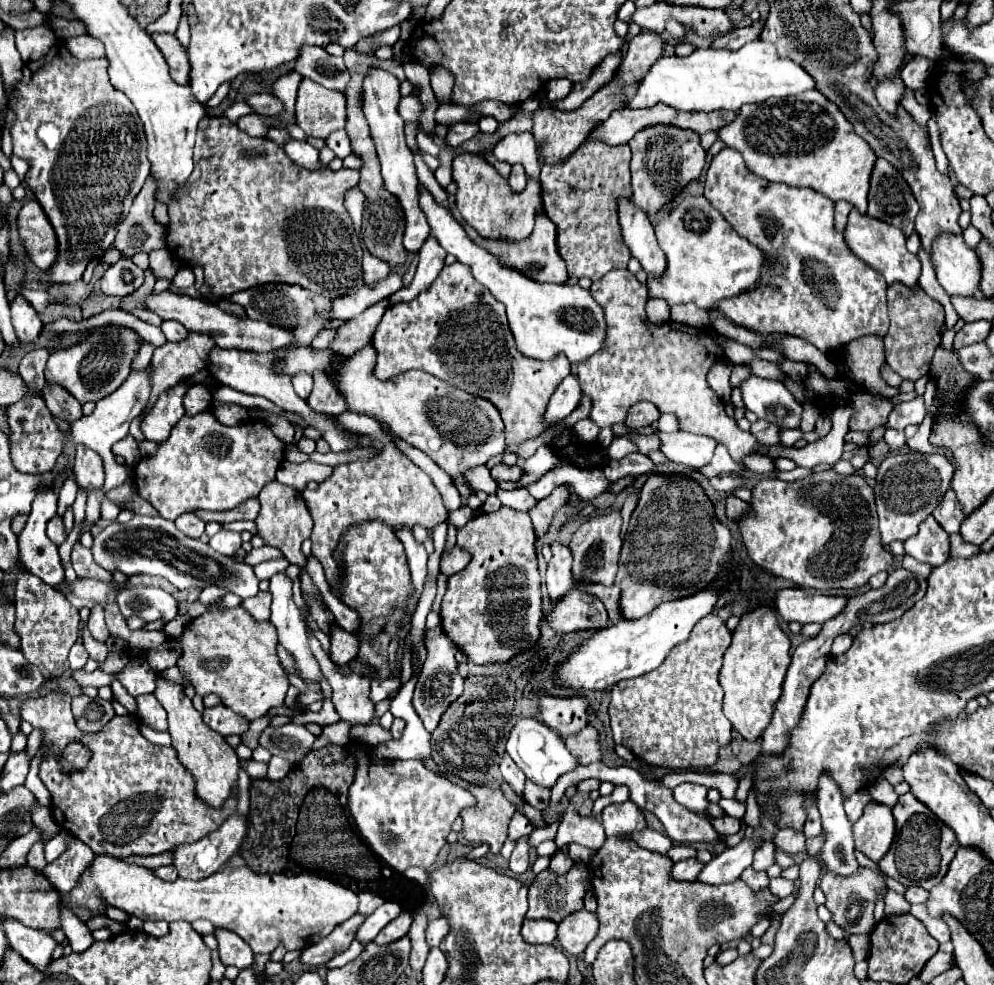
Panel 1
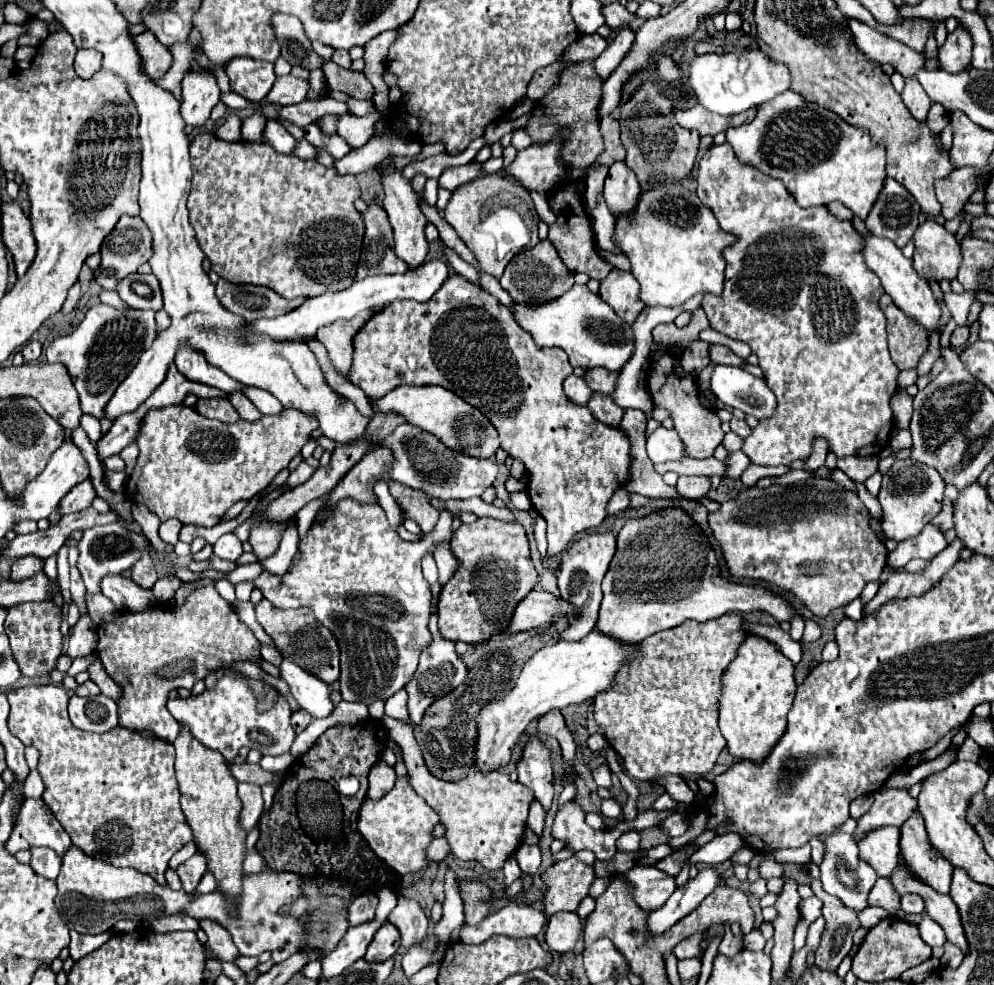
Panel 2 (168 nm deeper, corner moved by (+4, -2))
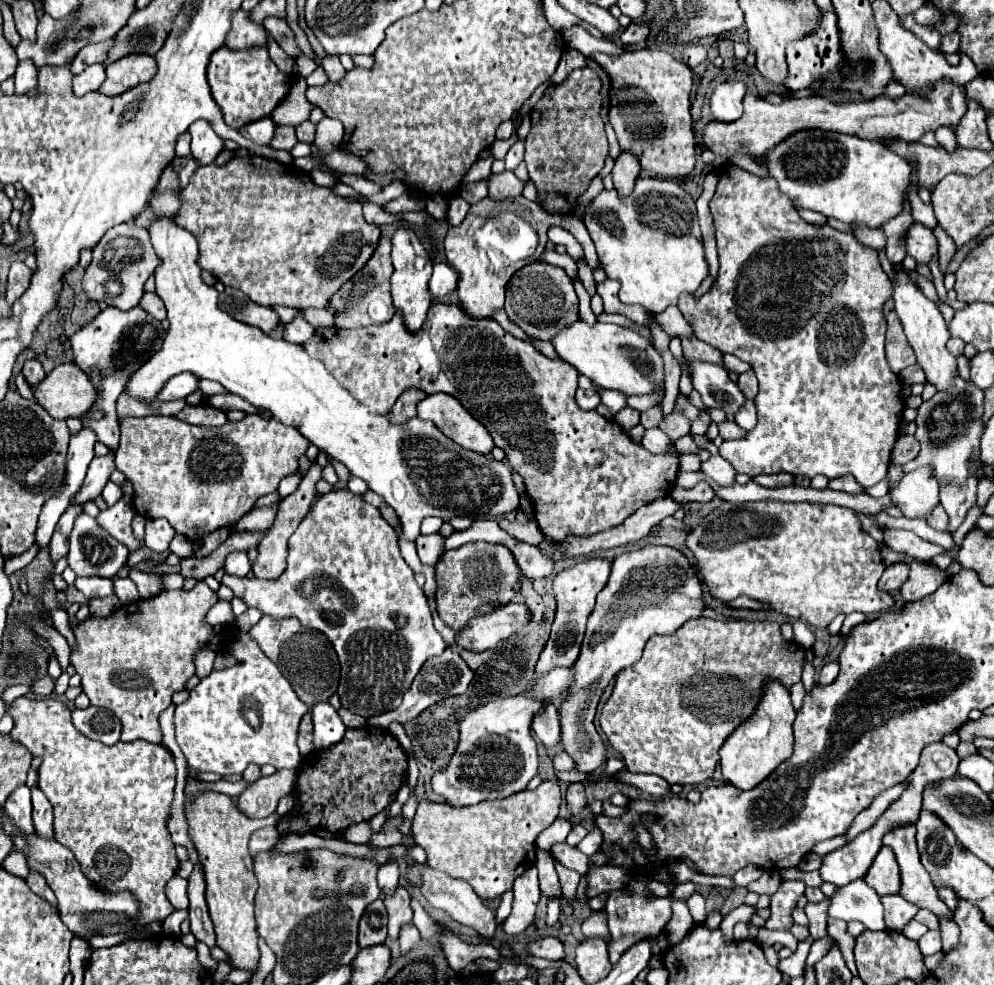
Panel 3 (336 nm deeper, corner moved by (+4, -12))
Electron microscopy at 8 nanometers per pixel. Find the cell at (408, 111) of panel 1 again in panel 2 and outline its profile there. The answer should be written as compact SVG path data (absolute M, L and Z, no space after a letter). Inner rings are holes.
M349 98L347 104L349 104L349 112L351 112L351 114L357 114L357 116L365 116L365 114L371 112L371 108L375 108L375 104L373 104L371 98L365 98L365 100Z

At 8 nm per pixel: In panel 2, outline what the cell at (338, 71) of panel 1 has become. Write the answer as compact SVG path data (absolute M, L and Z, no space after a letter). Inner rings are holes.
M277 14L273 16L273 26L277 28L277 40L281 44L281 56L291 66L301 66L307 70L323 68L323 58L313 50L311 42L305 38L301 22L295 16Z

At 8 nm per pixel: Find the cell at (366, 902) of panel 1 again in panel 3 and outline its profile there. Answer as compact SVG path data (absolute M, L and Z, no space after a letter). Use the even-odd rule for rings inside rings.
M375 900L367 906L361 922L359 922L359 946L369 948L383 944L387 938L387 914L383 900Z

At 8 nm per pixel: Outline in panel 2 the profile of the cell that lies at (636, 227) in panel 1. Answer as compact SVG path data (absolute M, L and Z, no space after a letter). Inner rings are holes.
M625 162L613 164L613 168L609 168L603 190L607 208L617 214L629 214L637 208L639 196L641 186L637 184L637 178L629 172L629 168L625 168Z

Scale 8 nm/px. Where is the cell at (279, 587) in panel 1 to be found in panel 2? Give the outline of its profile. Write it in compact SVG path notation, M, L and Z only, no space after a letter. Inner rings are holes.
M283 656L279 668L281 678L289 684L291 694L303 710L307 710L313 718L325 718L331 714L333 704L329 700L329 688L323 680L317 680L317 676L301 668L291 656Z

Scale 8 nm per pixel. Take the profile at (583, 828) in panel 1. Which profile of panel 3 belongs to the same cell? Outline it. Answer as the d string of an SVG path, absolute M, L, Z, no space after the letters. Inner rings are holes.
M547 702L535 716L531 722L531 728L535 732L535 736L545 744L545 746L557 746L561 732L559 732L559 712L557 708Z

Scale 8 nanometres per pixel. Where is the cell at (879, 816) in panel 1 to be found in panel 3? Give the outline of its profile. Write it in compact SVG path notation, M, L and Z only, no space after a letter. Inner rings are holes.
M883 846L873 860L873 866L869 868L865 882L879 894L897 894L901 890L901 876L899 876L899 866L897 860L893 858L893 850Z

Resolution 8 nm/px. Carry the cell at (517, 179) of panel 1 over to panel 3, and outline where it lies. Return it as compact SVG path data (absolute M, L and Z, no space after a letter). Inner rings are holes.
M517 140L517 142L509 148L509 152L507 152L507 156L505 156L507 170L515 170L515 168L523 162L523 152L525 152L525 140Z

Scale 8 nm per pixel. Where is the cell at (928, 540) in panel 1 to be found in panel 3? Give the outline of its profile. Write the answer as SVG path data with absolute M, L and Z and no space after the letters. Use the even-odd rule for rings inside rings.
M897 564L897 566L885 568L885 572L883 572L881 580L879 580L879 588L883 592L895 592L895 590L899 590L901 584L905 582L907 574L909 574L909 566L905 566L905 564Z

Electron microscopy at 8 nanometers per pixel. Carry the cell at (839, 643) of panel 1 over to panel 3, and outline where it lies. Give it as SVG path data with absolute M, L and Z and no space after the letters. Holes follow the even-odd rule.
M835 660L827 662L819 672L819 686L831 684L837 678L837 674L839 674L839 662L835 662Z

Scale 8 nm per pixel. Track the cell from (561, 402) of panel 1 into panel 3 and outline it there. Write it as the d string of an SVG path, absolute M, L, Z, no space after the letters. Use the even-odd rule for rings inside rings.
M589 388L589 390L577 390L577 404L579 404L579 408L583 408L583 410L595 410L597 406L599 406L599 402L601 402L601 398L599 398L599 392L595 390L595 388Z

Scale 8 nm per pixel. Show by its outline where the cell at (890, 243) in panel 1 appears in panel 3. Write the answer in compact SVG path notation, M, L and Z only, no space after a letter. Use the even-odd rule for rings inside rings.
M895 272L895 274L897 274L893 280L895 312L899 314L899 320L903 324L909 346L913 348L913 352L917 356L917 364L923 368L927 382L943 392L943 390L951 388L953 380L957 378L957 358L945 348L945 344L951 336L947 330L947 324L945 324L941 312L937 310L935 302L925 298L925 294L909 280L907 274L903 274L903 272Z

